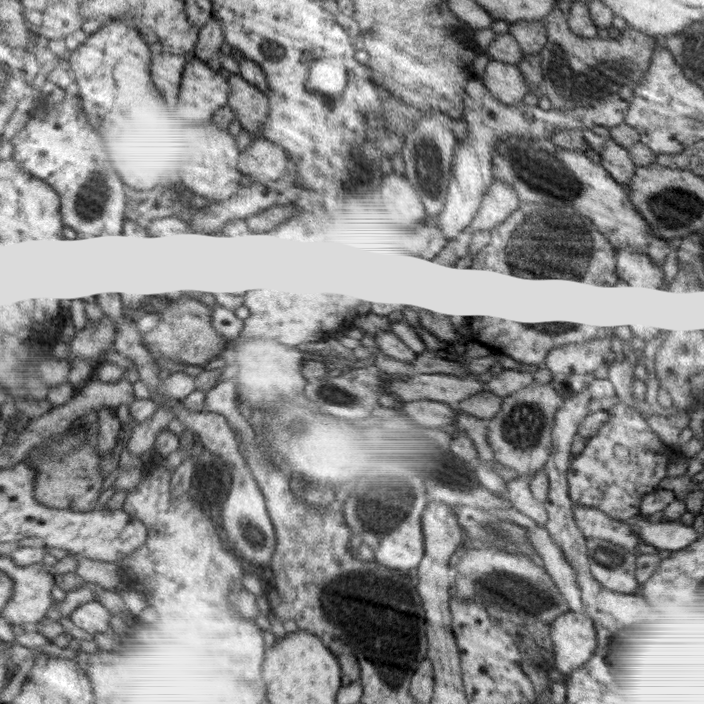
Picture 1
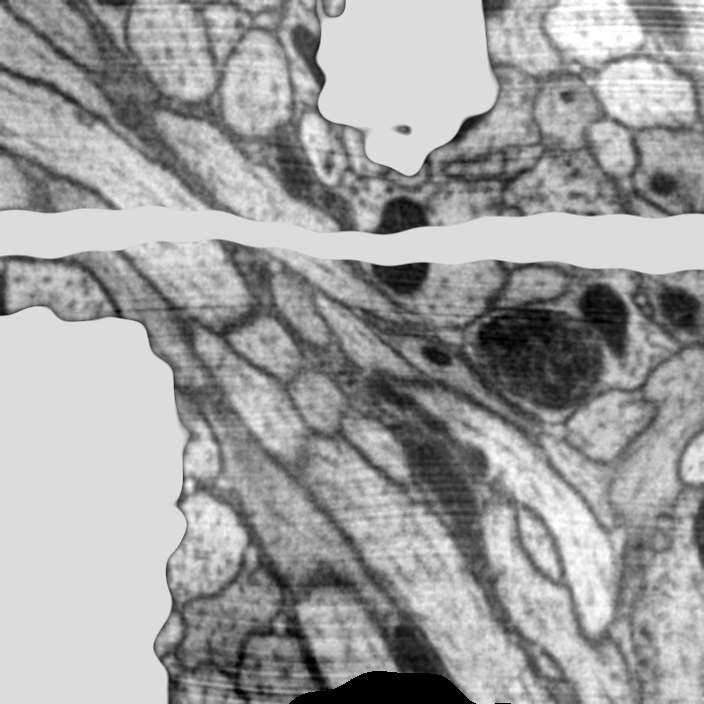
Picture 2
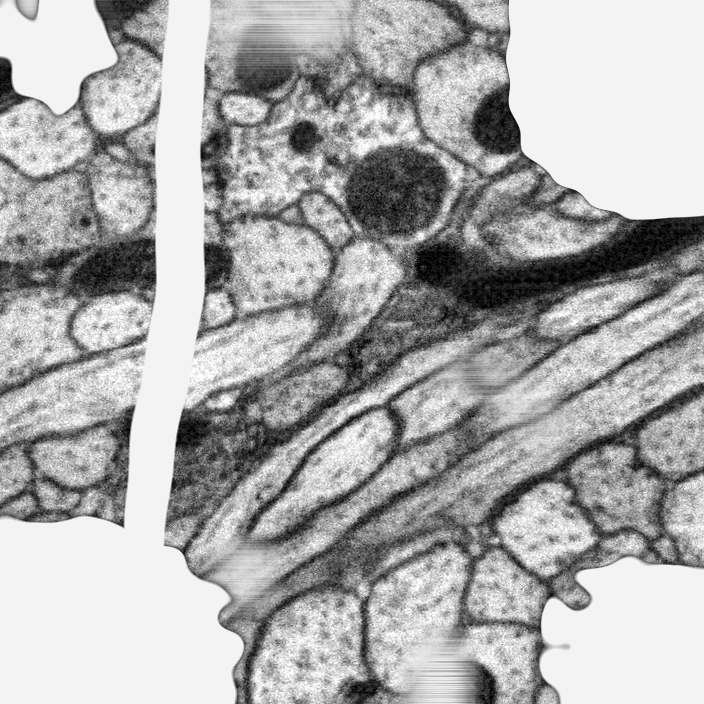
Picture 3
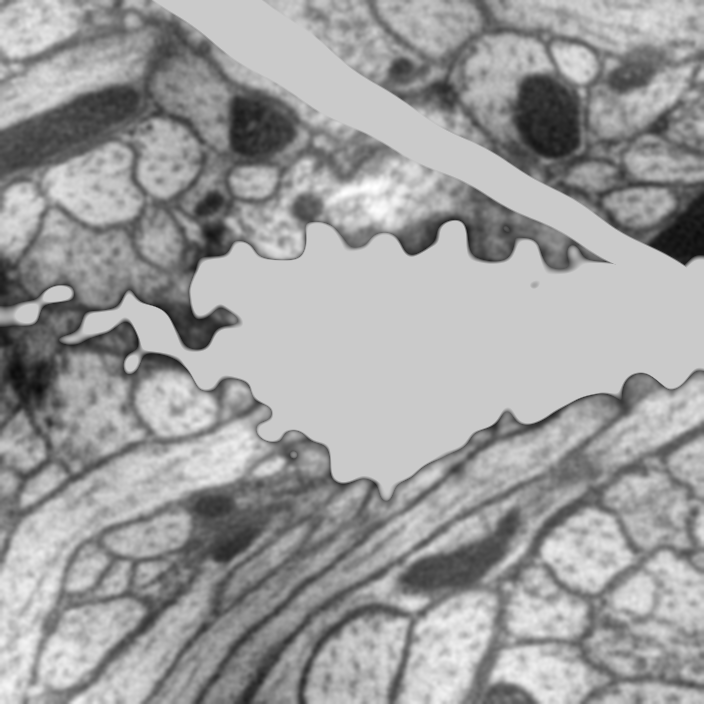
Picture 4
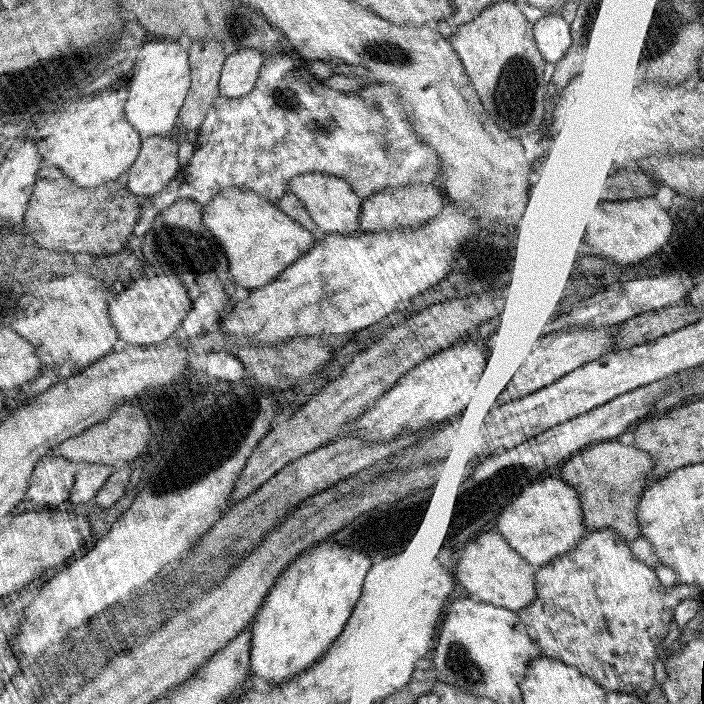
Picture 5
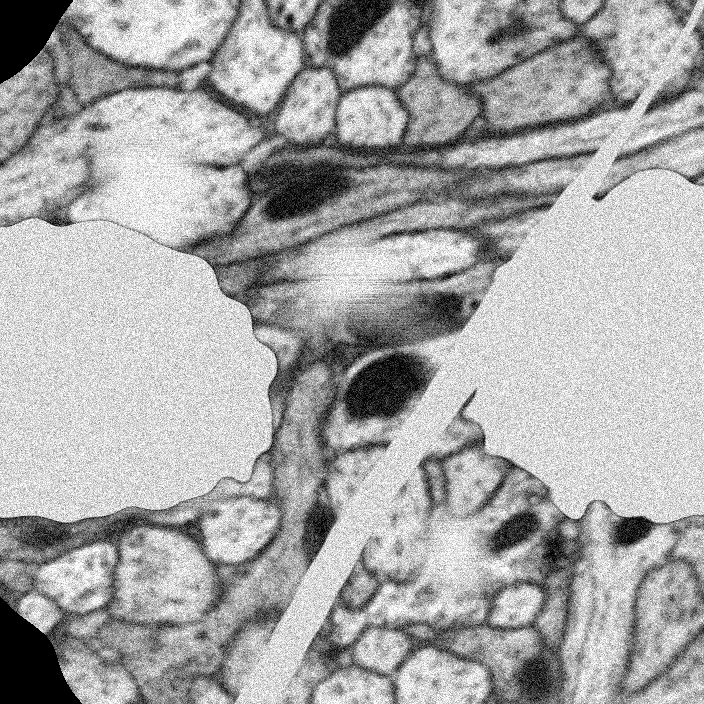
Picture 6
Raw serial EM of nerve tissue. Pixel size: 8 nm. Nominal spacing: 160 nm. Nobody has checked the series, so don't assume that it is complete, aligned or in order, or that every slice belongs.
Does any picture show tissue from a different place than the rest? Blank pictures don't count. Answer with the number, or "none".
1

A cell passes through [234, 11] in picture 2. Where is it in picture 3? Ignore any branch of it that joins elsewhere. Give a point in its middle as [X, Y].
[54, 498]

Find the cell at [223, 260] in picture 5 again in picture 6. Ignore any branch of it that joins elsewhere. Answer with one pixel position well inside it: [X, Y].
[357, 584]

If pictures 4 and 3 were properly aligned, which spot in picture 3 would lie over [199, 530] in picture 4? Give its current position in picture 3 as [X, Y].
[111, 457]

